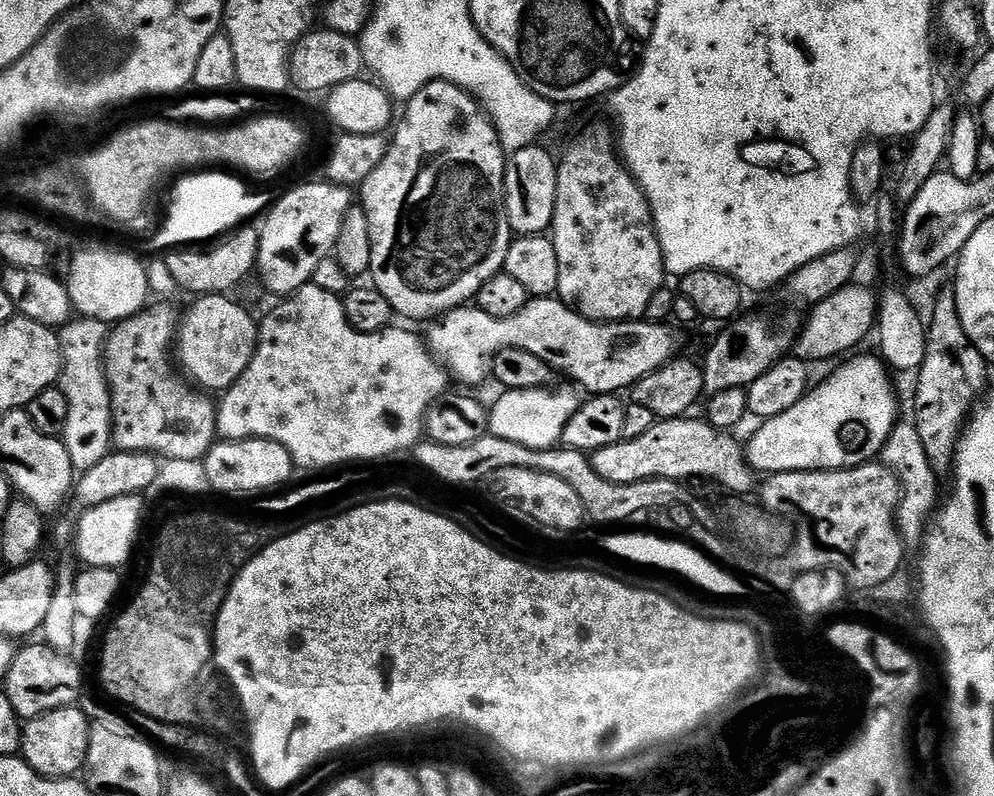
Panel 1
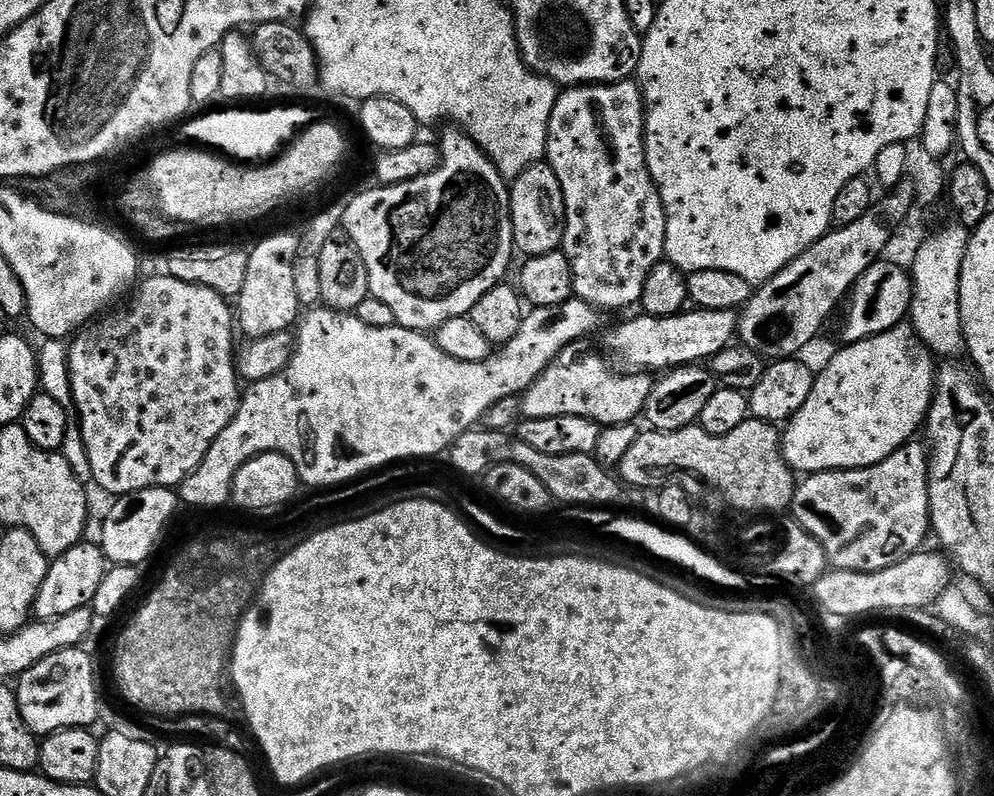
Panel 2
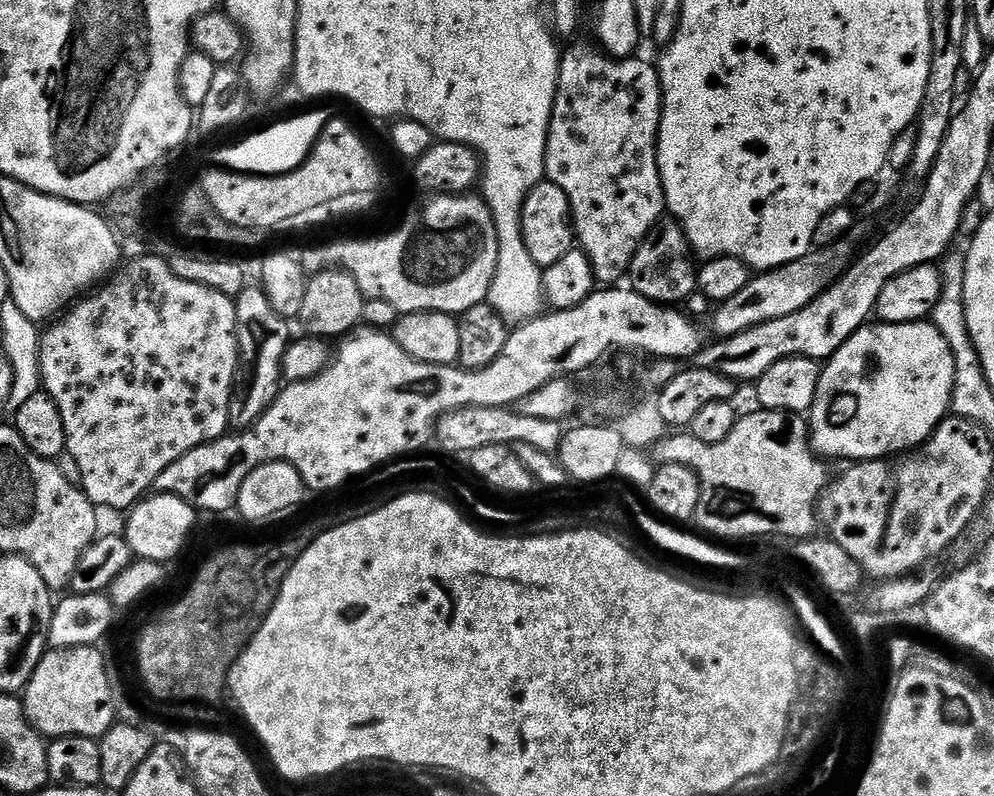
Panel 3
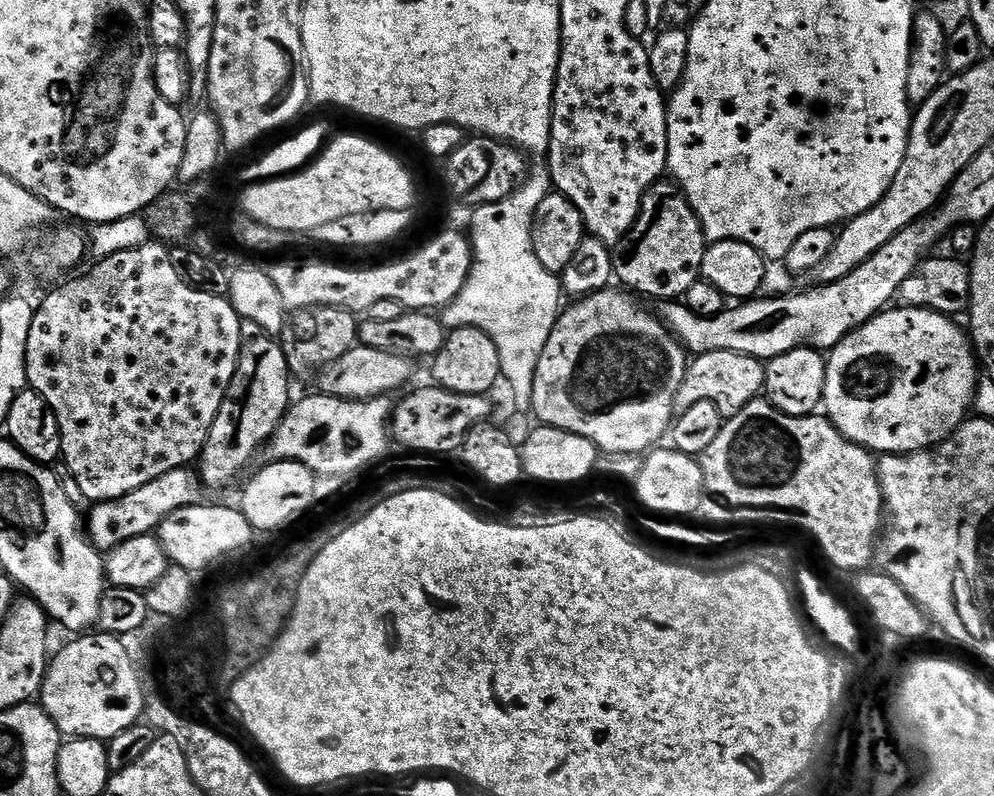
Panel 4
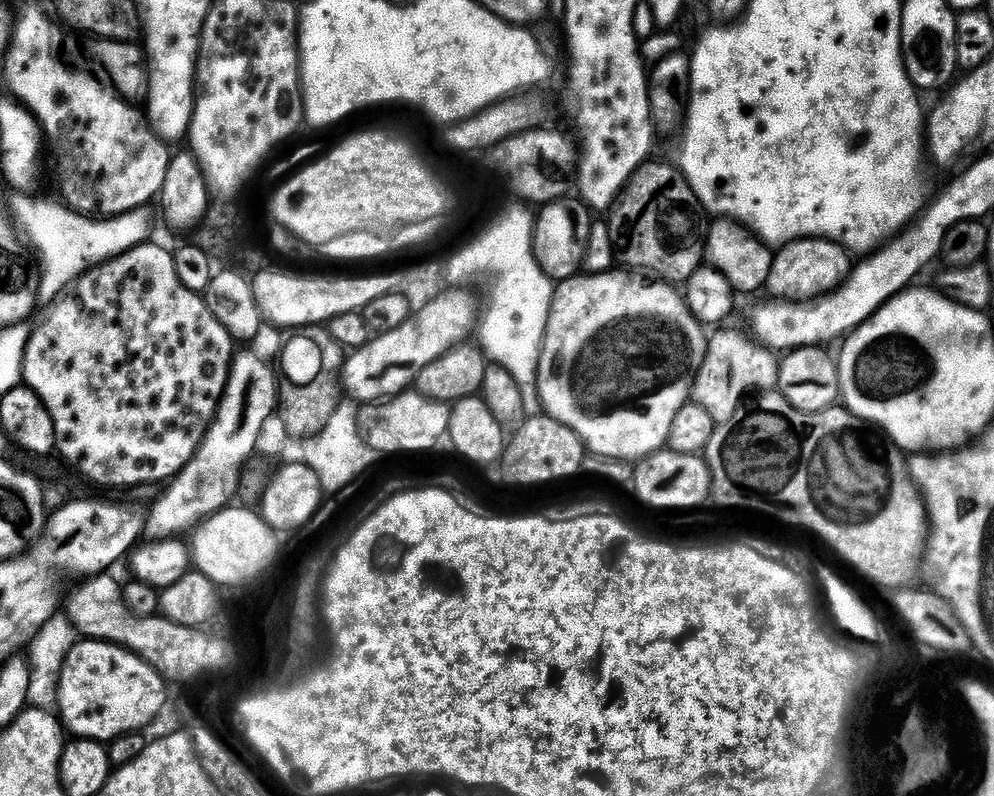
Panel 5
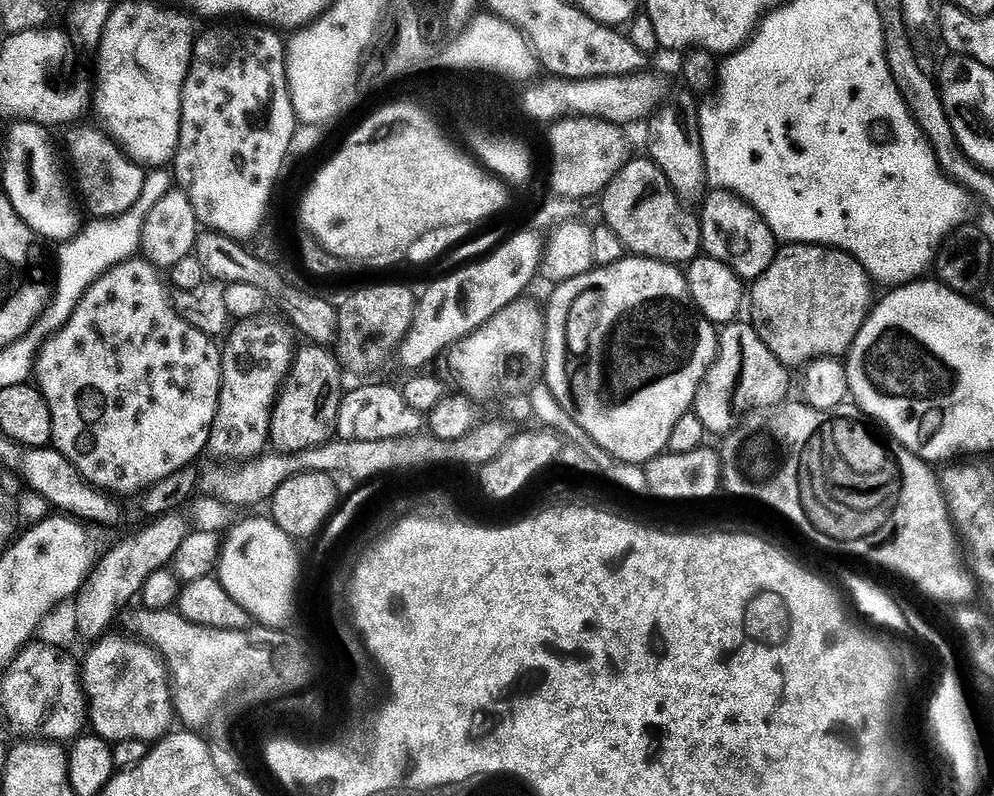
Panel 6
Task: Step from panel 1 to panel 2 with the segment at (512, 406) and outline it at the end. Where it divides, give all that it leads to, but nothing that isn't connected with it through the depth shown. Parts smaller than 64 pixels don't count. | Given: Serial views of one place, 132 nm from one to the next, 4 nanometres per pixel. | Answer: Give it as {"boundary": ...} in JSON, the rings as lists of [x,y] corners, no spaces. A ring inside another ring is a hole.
{"boundary":[[[571,346],[563,349],[557,359],[549,365],[547,371],[543,373],[528,388],[522,398],[522,412],[527,419],[546,419],[555,416],[578,415],[584,419],[590,419],[601,426],[611,426],[613,424],[630,424],[637,418],[636,415],[645,411],[648,399],[654,389],[654,381],[651,375],[643,371],[636,370],[632,376],[619,376],[612,372],[612,368],[600,356],[580,356],[579,347]]]}

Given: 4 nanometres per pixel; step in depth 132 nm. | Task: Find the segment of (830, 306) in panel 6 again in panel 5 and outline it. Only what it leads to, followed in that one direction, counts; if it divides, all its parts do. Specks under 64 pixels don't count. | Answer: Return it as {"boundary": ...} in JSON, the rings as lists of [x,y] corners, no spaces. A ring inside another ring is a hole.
{"boundary":[[[809,238],[794,240],[783,245],[772,257],[772,269],[766,285],[777,301],[812,302],[825,294],[833,293],[849,279],[854,268],[849,253],[835,240]]]}

